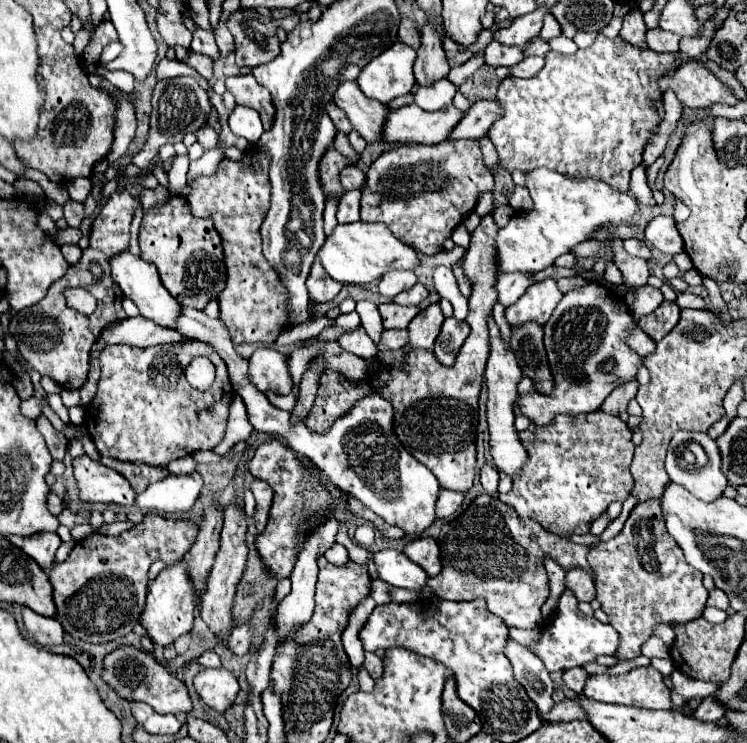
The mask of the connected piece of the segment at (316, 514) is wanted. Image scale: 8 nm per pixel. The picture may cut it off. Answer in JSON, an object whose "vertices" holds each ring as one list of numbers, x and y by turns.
{"vertices":[[272,438,266,440,256,450,256,454,250,462,250,472,254,478,268,482,274,491,272,508,268,514,268,524,260,532,260,536,256,536,256,550,258,550,258,556,264,564,264,568,268,568,268,574,272,578,282,580,282,578,288,578,294,568,296,544,302,542,306,538,306,534,310,534,322,520,332,516,330,514,332,498,322,488,316,474,302,468,298,464,294,452]]}

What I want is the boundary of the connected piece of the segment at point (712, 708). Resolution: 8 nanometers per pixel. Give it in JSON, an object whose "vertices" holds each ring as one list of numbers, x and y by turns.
{"vertices":[[704,698,702,704,696,708,694,718,702,722,715,722,724,716,725,707,716,698]]}

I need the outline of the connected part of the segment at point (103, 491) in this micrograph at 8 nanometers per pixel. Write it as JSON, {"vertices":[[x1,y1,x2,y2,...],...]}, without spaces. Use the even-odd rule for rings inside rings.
{"vertices":[[88,456,74,460,74,476,78,480,80,498,84,502,104,502,132,506,136,492,130,482,102,462,94,462]]}

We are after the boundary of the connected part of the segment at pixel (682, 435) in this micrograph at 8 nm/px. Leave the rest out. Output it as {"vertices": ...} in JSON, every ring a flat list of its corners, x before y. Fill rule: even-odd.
{"vertices":[[676,432,670,446,668,446,668,456,666,456,666,472,670,480,678,486,684,486,690,494,704,502,714,502,716,498,722,496,722,492,728,486,726,476,720,470,720,452,718,446,712,438,700,432],[686,442,698,442,704,452,708,454,708,464,700,470,684,470,678,464,676,450,686,444]]}

